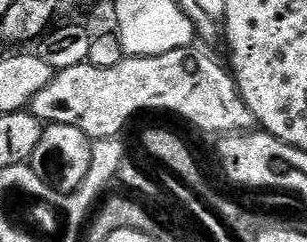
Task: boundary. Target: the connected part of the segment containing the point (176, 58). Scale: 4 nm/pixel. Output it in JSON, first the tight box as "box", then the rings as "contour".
{"box":[28,48,255,140],"contour":[[[180,48],[158,56],[129,56],[119,66],[110,66],[103,70],[99,66],[91,66],[88,62],[79,66],[71,66],[67,70],[56,73],[51,82],[35,94],[29,103],[28,111],[41,121],[42,125],[62,124],[75,126],[75,130],[83,130],[93,140],[107,140],[116,137],[117,132],[125,128],[125,123],[140,112],[174,112],[182,116],[189,124],[194,124],[201,132],[217,132],[216,134],[232,134],[248,132],[255,121],[251,110],[247,110],[247,102],[239,94],[232,73],[205,52],[196,48]]]}

